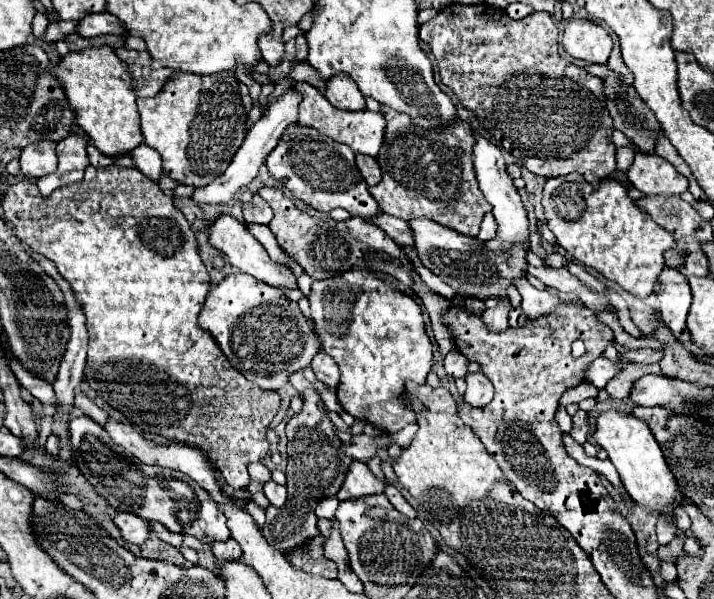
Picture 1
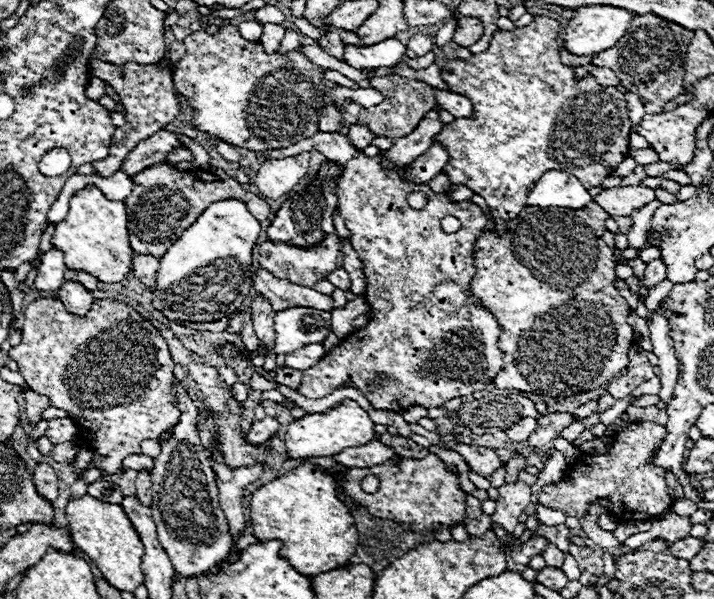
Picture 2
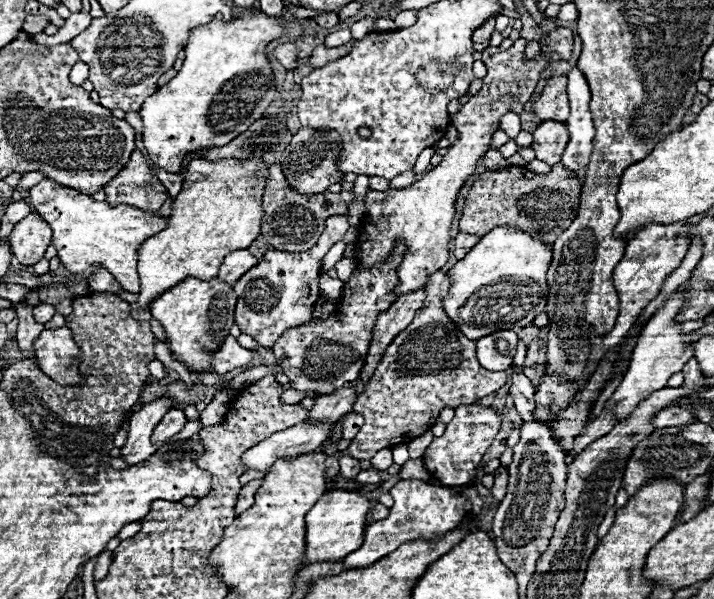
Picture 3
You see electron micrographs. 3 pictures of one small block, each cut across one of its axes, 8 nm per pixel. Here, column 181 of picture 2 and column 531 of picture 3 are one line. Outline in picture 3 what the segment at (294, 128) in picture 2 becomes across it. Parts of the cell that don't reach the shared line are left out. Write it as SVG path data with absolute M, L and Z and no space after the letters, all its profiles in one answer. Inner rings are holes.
M520 38L508 50L488 46L482 52L482 62L486 64L484 84L478 90L478 94L474 94L460 108L460 112L452 116L452 124L458 128L460 138L450 146L450 152L436 168L426 172L420 180L416 180L408 188L366 192L364 198L366 212L360 222L360 236L356 242L358 244L356 262L360 268L372 268L376 262L384 262L392 254L396 244L402 242L406 246L406 252L402 254L402 262L396 268L398 286L392 292L396 298L424 286L428 274L440 270L446 264L450 244L450 224L456 212L454 202L458 190L474 174L478 158L486 154L494 130L500 128L498 126L500 116L504 116L506 112L520 114L524 110L524 104L530 100L530 94L534 94L538 80L542 80L542 72L550 66L550 58L542 56L542 52L532 60L524 60L524 46L526 40Z

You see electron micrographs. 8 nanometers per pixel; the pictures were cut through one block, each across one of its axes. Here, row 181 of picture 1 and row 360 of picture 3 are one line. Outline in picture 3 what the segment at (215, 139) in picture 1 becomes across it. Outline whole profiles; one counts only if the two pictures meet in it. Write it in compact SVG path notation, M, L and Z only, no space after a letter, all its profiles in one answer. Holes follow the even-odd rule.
M186 278L156 298L150 306L150 314L162 324L174 360L182 362L190 372L210 372L210 352L230 336L230 328L234 326L234 308L236 296L232 286L216 278L208 282Z

